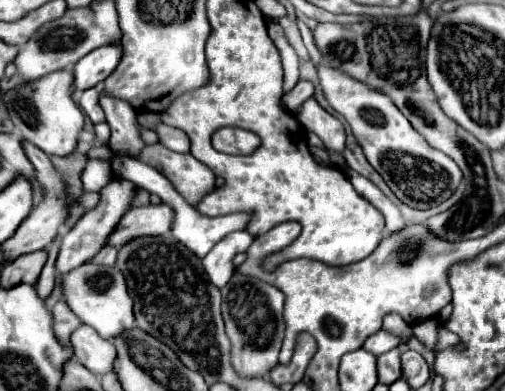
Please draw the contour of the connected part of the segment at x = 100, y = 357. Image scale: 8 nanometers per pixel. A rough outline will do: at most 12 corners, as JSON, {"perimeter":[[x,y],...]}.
{"perimeter":[[90,325],[72,335],[74,357],[96,375],[110,373],[116,349]]}

